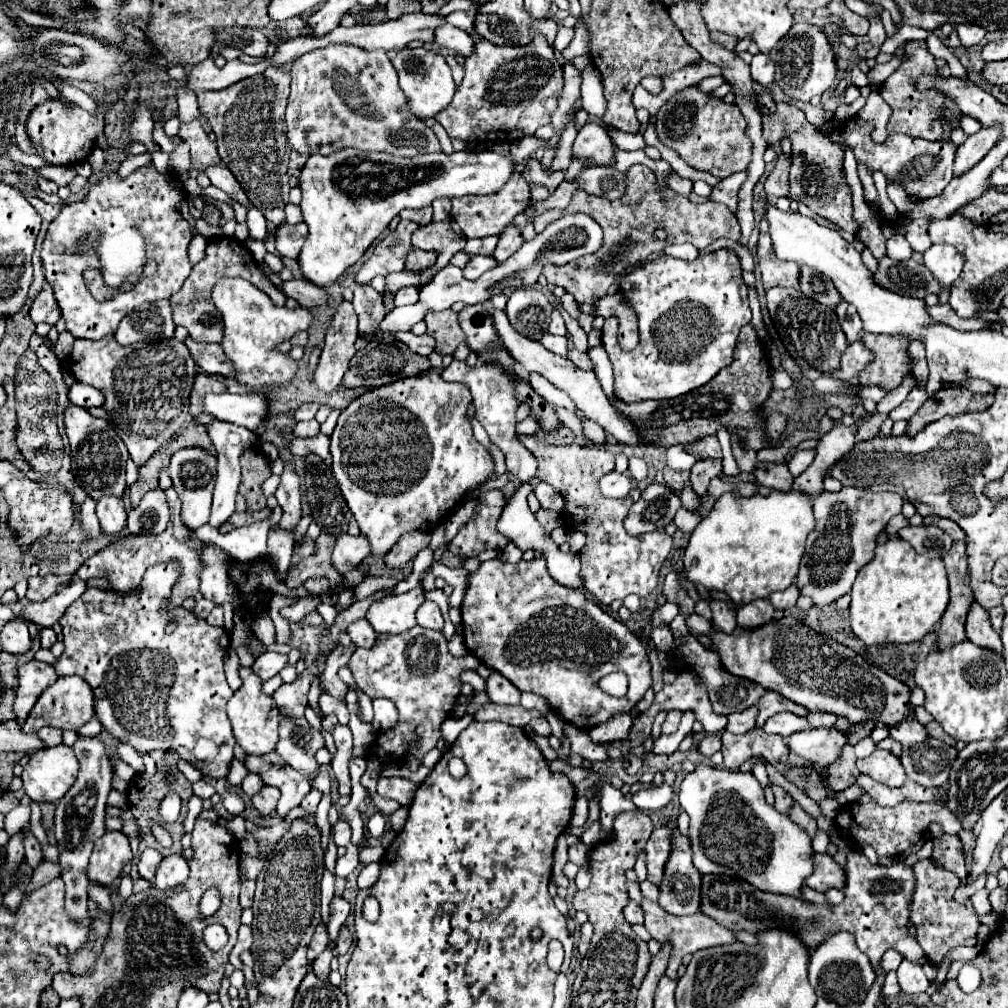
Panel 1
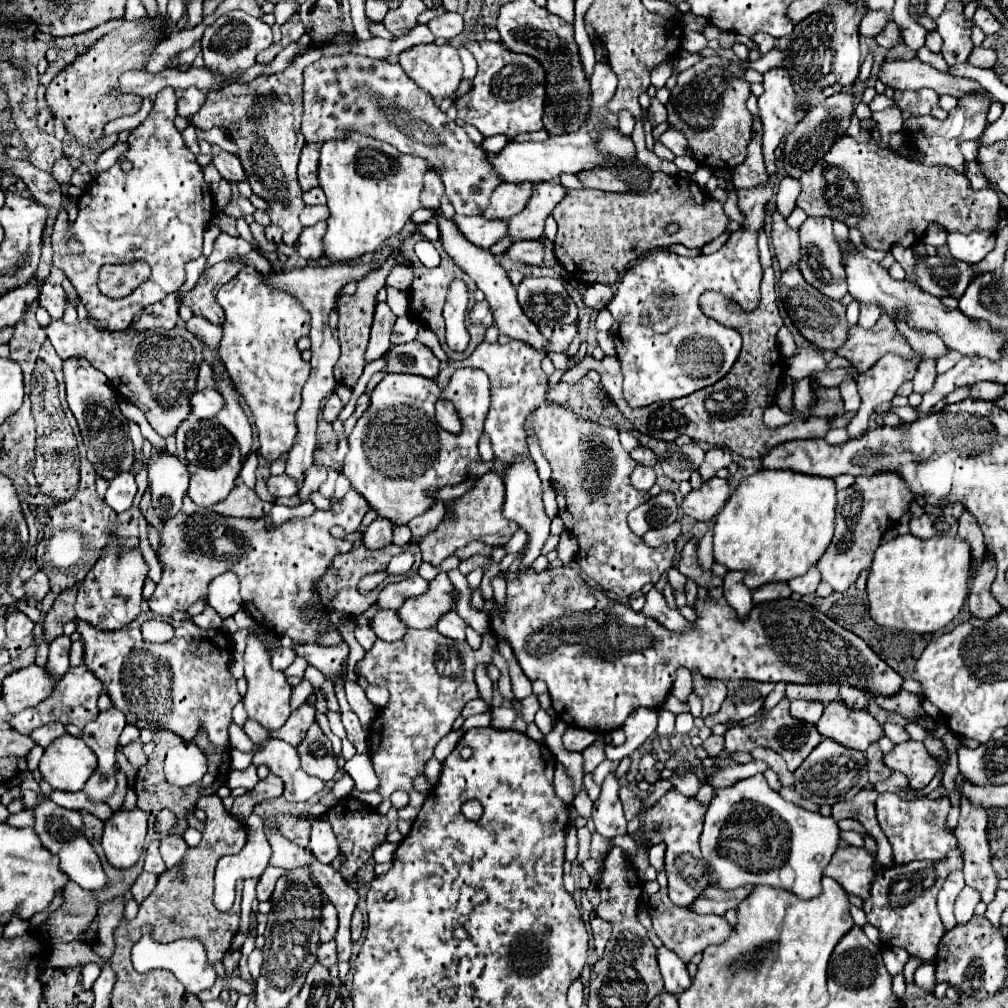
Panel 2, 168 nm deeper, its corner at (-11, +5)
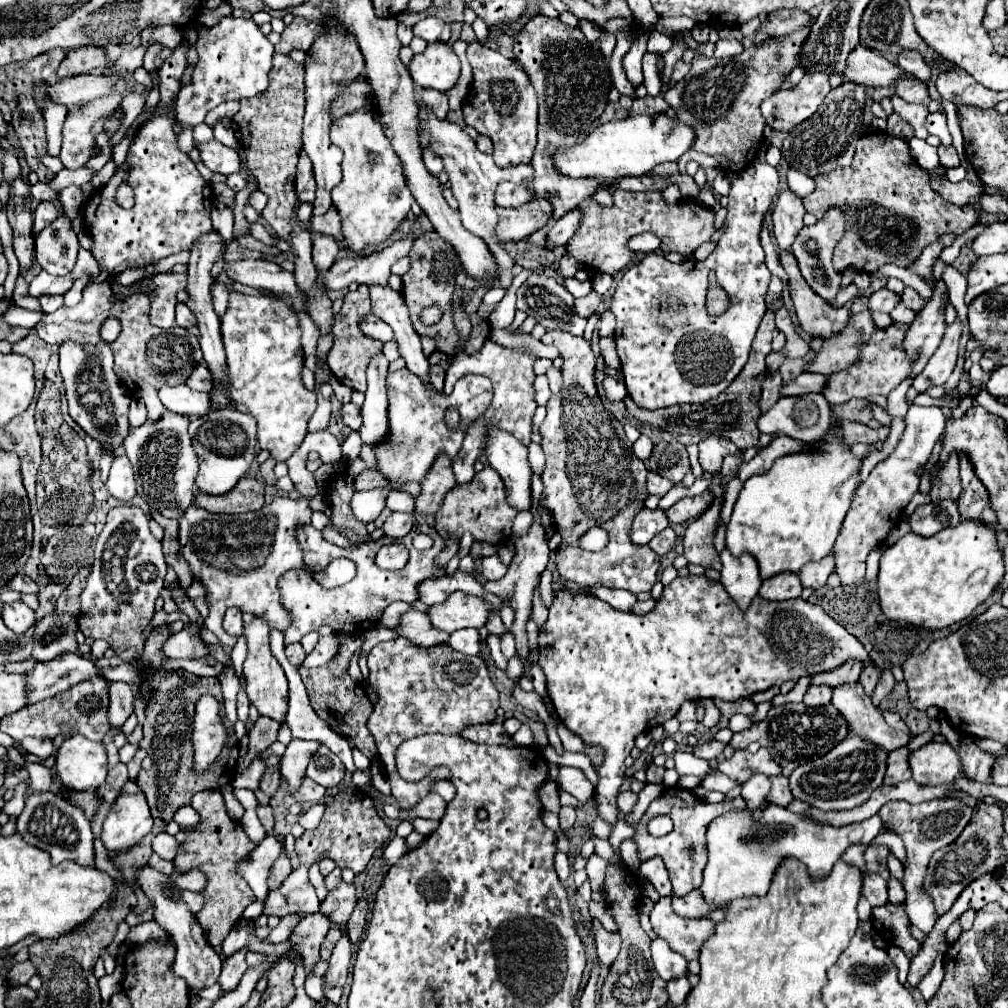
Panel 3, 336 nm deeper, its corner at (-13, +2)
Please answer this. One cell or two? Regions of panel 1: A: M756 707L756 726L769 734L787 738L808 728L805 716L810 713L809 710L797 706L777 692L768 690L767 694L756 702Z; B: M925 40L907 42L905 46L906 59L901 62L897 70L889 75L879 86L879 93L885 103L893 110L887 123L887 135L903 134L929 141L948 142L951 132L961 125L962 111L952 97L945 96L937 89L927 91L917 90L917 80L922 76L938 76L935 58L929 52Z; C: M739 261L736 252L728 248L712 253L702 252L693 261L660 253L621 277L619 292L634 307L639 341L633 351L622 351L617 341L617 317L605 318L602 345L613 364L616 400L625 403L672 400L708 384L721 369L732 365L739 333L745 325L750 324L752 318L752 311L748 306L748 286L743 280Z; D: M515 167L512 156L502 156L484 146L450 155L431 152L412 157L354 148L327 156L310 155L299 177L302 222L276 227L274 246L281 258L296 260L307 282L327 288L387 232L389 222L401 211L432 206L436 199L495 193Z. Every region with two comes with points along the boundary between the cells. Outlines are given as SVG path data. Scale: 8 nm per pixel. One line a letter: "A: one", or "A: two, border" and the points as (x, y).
A: two, border (804, 717), (788, 711), (777, 712), (762, 725), (763, 727)
B: one
C: one
D: two, border (302, 222), (307, 226), (307, 233), (296, 260)

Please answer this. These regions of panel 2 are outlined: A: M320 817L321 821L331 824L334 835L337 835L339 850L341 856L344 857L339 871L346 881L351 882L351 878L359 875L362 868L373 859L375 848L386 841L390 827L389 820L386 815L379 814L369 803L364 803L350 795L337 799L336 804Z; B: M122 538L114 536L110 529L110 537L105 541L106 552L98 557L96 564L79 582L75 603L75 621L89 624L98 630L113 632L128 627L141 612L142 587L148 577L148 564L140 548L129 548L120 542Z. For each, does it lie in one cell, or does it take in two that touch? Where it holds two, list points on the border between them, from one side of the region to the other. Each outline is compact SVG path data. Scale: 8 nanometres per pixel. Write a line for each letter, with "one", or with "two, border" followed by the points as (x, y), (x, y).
A: one
B: one

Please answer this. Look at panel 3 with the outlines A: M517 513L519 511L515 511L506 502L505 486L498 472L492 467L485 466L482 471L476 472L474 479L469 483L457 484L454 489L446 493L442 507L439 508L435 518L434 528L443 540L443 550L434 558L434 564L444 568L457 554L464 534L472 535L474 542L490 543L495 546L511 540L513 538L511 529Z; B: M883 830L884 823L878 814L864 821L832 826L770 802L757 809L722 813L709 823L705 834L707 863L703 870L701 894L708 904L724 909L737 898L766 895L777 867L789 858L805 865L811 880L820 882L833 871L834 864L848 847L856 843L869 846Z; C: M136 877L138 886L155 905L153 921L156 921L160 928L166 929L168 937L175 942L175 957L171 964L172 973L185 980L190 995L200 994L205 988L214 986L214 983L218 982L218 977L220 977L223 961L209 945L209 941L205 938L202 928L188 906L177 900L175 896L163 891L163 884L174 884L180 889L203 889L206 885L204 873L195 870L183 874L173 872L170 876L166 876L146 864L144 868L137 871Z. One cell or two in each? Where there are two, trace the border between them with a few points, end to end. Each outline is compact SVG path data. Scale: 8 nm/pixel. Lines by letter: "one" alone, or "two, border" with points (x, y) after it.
A: one
B: one
C: one

